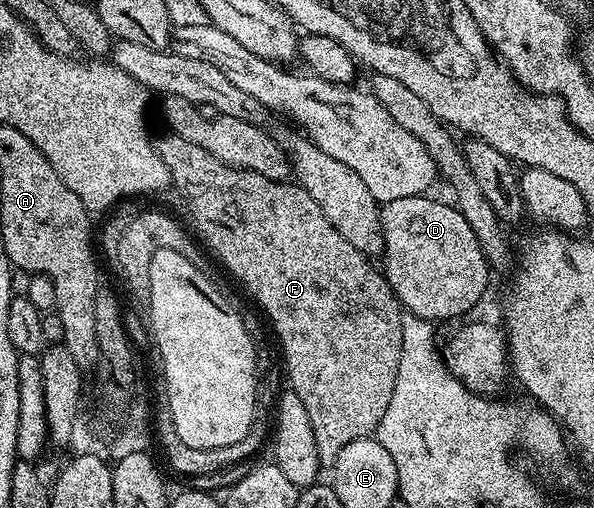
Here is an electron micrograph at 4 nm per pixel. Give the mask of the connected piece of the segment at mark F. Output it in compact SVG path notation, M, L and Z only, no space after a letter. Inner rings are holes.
M158 136L155 144L163 163L167 163L172 188L177 188L185 200L185 209L197 228L196 236L222 270L228 276L230 273L265 312L285 356L288 388L299 395L311 418L322 462L332 463L347 443L374 436L387 403L391 403L395 375L399 375L399 351L403 351L403 310L384 272L331 227L323 207L300 185L272 181L250 169L233 169L203 147L187 143L187 139Z

